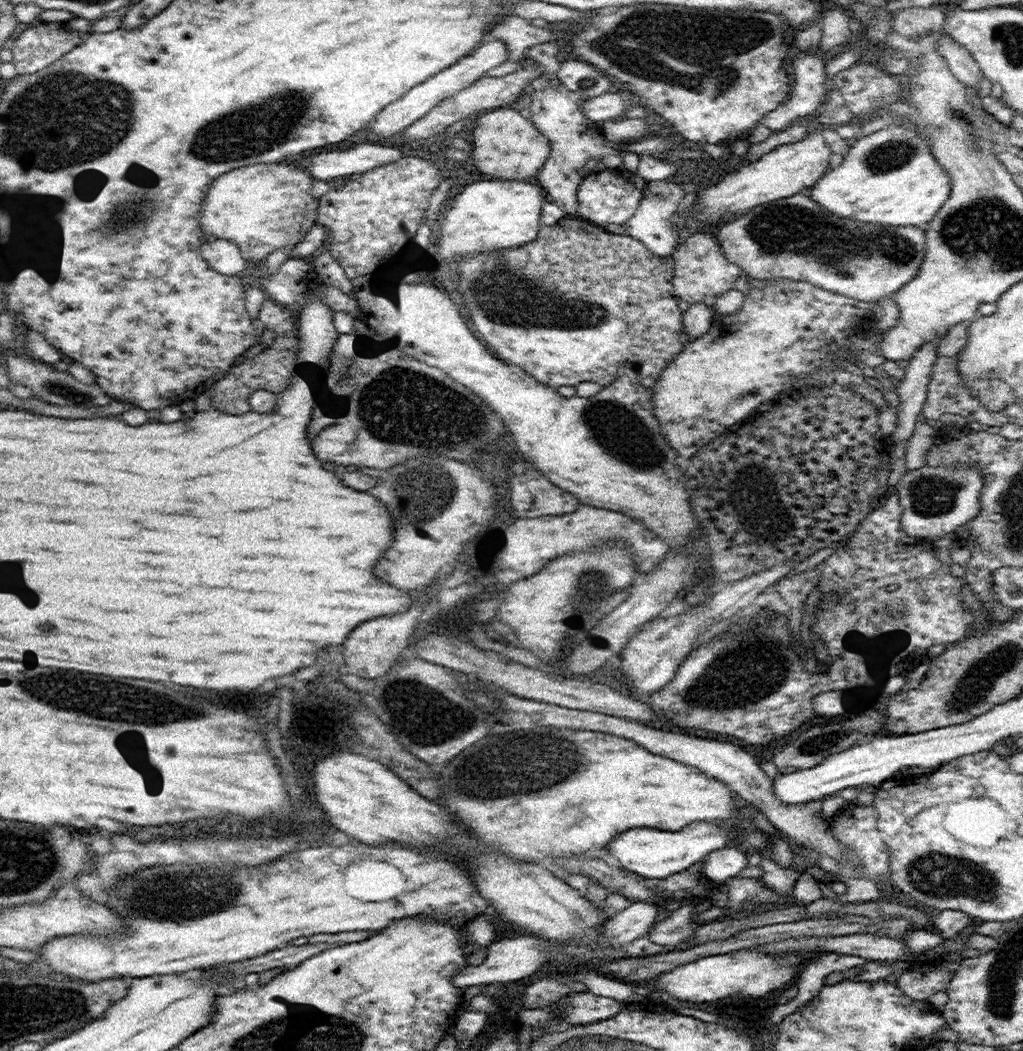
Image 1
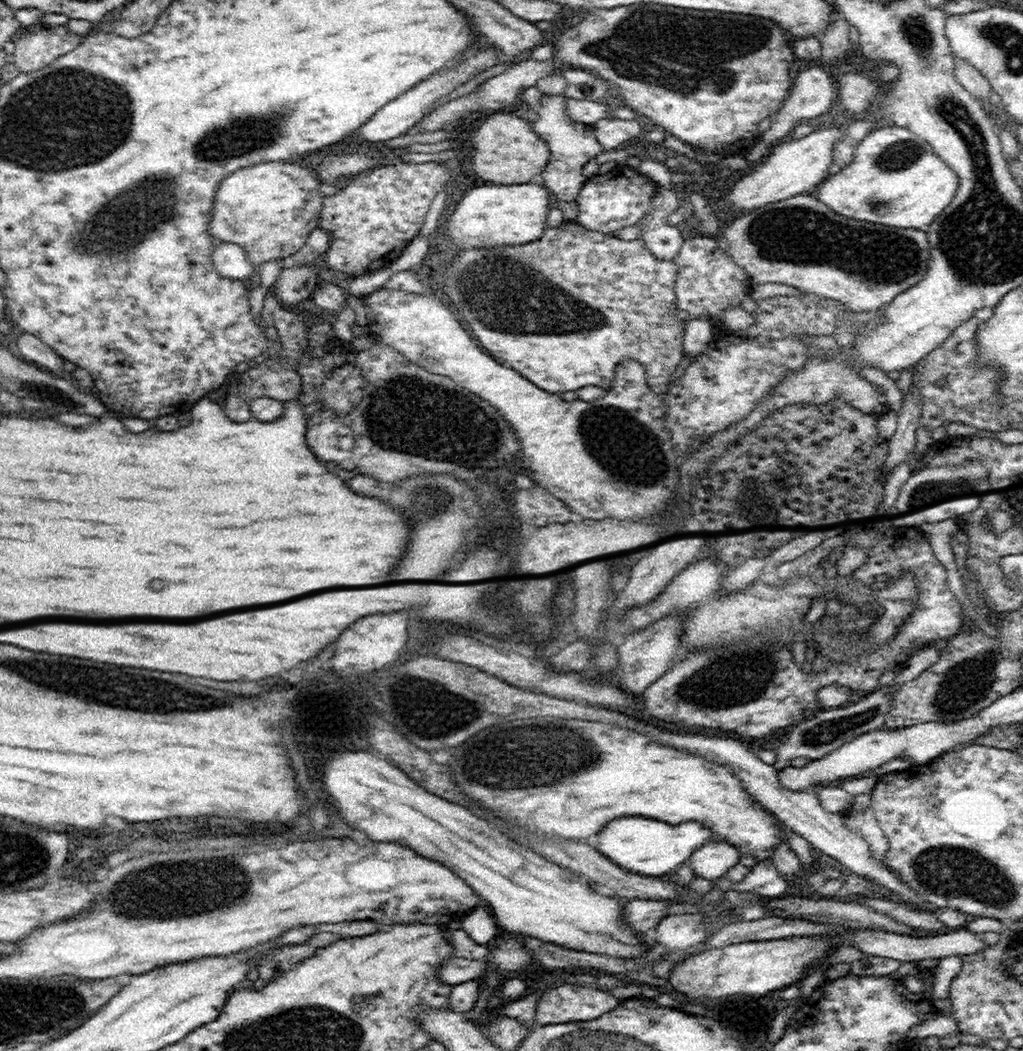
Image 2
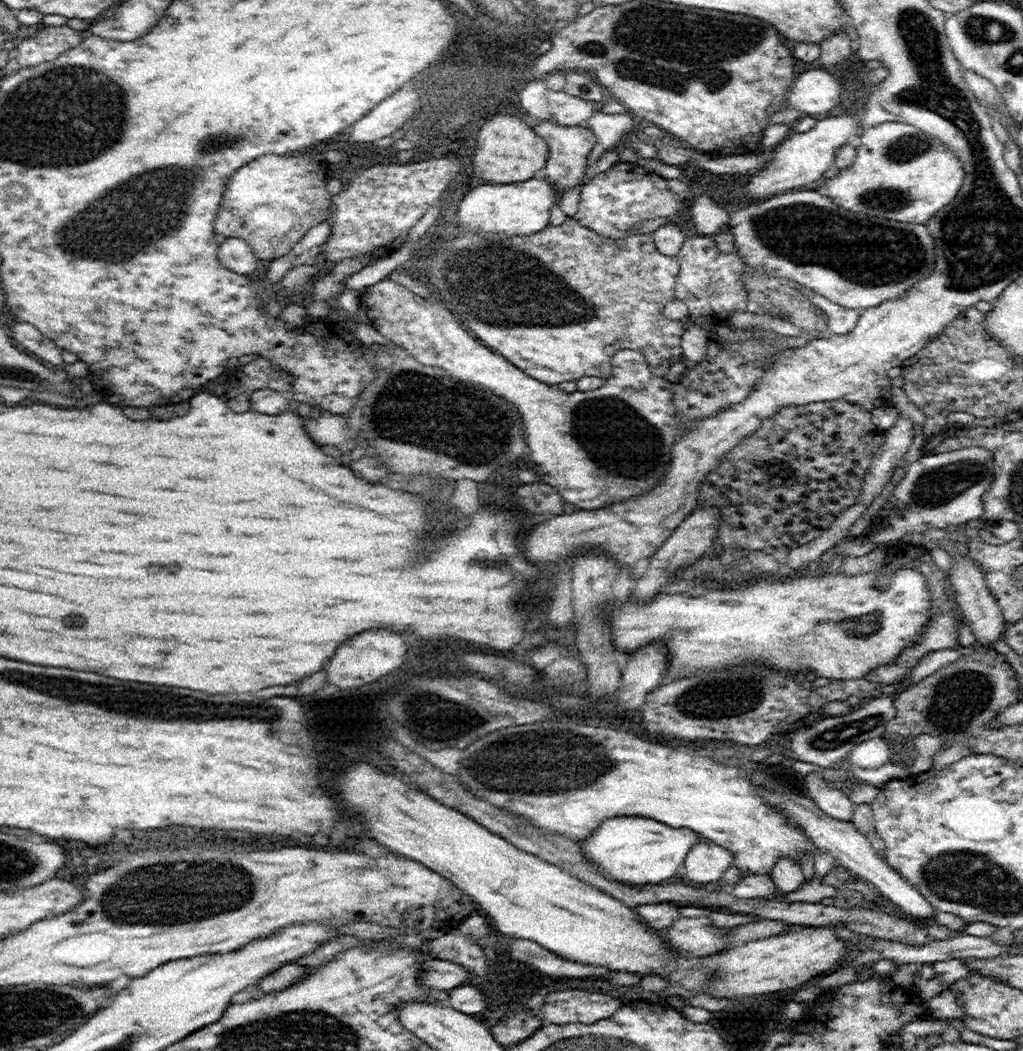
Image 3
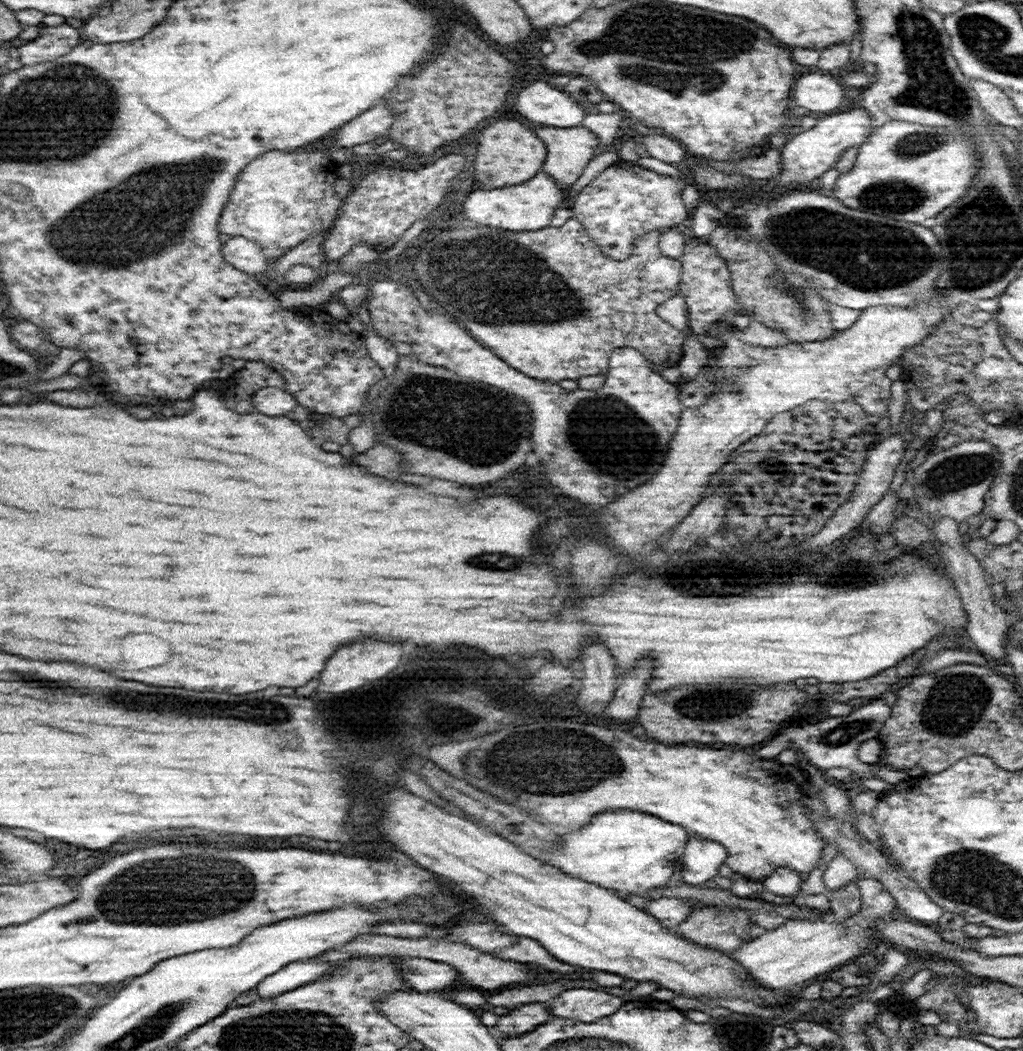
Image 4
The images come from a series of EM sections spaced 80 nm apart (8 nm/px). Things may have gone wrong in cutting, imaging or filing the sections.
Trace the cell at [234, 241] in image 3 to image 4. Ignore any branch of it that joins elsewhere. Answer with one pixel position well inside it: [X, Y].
[245, 256]

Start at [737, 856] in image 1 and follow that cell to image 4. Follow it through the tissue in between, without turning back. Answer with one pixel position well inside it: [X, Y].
[702, 859]

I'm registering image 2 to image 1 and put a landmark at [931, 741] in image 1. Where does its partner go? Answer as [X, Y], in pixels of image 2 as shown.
[930, 733]

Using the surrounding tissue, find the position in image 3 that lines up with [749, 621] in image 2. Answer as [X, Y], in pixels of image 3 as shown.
[750, 631]

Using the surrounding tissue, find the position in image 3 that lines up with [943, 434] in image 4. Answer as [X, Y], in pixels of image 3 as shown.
[943, 434]

